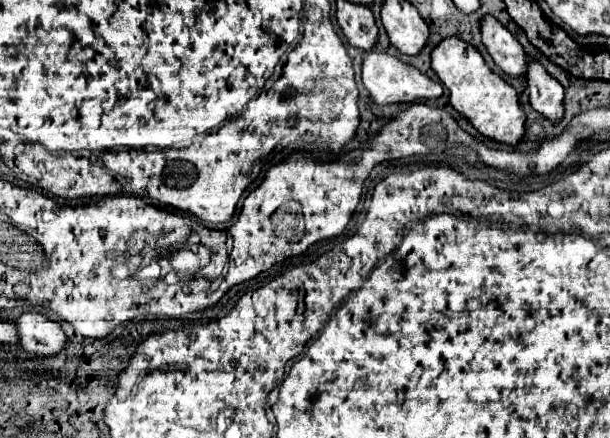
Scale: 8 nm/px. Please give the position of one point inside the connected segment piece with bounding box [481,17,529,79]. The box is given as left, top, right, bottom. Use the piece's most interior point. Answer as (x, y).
(509, 56)

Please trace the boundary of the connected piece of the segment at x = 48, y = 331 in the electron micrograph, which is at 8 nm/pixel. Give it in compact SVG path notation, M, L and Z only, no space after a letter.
M27 311L19 317L19 321L15 321L15 325L19 325L19 345L27 351L33 353L37 357L53 357L57 353L61 353L67 347L69 337L65 335L65 331L61 329L61 325L57 321L51 321L47 315L43 313L33 313Z

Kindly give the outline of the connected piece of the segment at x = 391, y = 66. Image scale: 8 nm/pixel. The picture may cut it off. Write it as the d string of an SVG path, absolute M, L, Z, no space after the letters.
M371 51L363 59L363 85L379 105L391 105L391 103L421 103L429 99L439 99L443 95L443 89L439 83L431 81L427 75L423 75L413 65L407 65L399 61L397 57L391 57L387 53Z

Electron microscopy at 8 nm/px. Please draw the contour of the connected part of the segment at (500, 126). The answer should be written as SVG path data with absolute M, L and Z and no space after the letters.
M459 37L441 41L431 53L431 67L441 83L449 89L453 109L459 111L483 137L505 145L517 145L523 141L527 133L527 115L519 105L519 93L485 65L483 55L473 45L461 41Z

